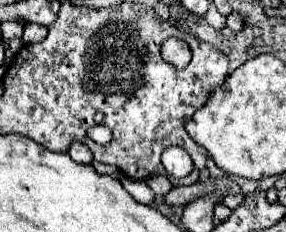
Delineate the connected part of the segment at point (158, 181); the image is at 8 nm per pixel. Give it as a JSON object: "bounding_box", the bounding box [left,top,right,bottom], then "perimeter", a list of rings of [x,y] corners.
{"bounding_box":[145,176,171,196],"perimeter":[[[151,176],[151,178],[147,178],[145,182],[147,182],[147,186],[149,186],[155,194],[161,194],[161,196],[165,196],[165,194],[171,190],[171,182],[169,182],[165,176]]]}

